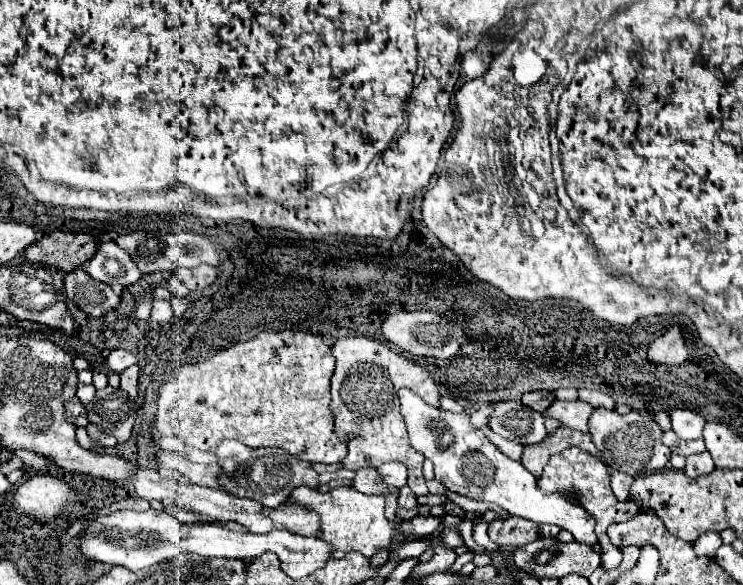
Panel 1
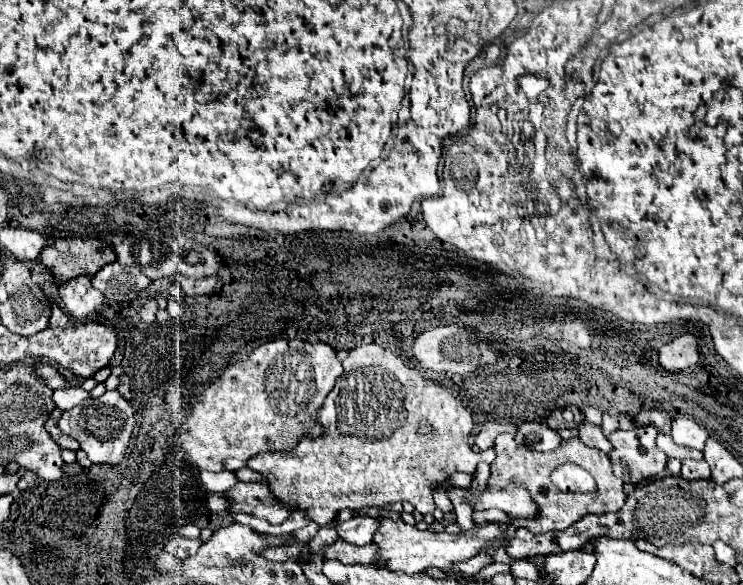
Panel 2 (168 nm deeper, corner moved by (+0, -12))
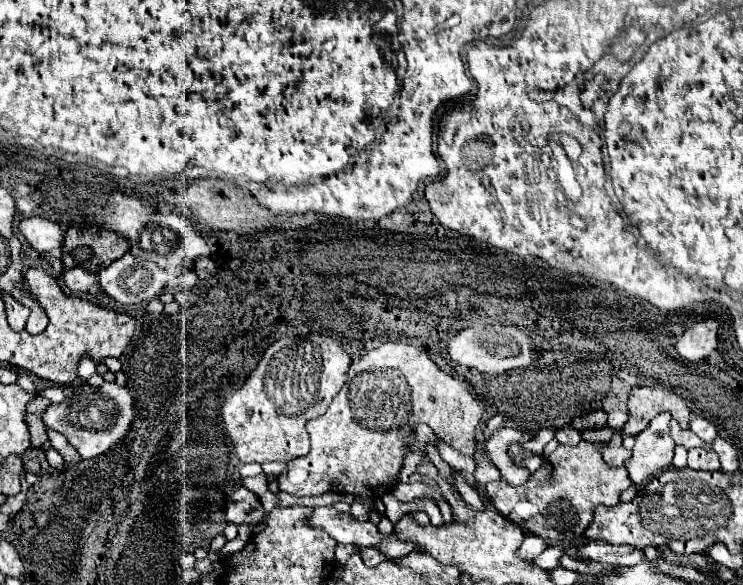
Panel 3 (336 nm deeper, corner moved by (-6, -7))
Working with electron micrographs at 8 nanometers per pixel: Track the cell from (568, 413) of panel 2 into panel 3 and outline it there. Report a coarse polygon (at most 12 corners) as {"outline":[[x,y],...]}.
{"outline":[[596,411],[574,419],[578,431],[606,427],[606,413]]}

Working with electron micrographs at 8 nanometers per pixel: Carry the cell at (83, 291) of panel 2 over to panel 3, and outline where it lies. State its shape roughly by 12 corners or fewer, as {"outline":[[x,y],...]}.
{"outline":[[82,267],[68,269],[64,283],[74,293],[86,293],[96,285],[94,275]]}

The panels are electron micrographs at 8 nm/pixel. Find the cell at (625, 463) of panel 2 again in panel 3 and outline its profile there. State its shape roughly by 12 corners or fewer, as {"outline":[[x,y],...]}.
{"outline":[[670,415],[640,435],[626,467],[634,485],[672,465]]}

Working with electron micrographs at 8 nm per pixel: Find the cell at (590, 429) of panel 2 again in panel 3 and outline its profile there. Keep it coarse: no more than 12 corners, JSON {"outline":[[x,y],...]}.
{"outline":[[608,445],[602,451],[608,467],[624,467],[632,451]]}

